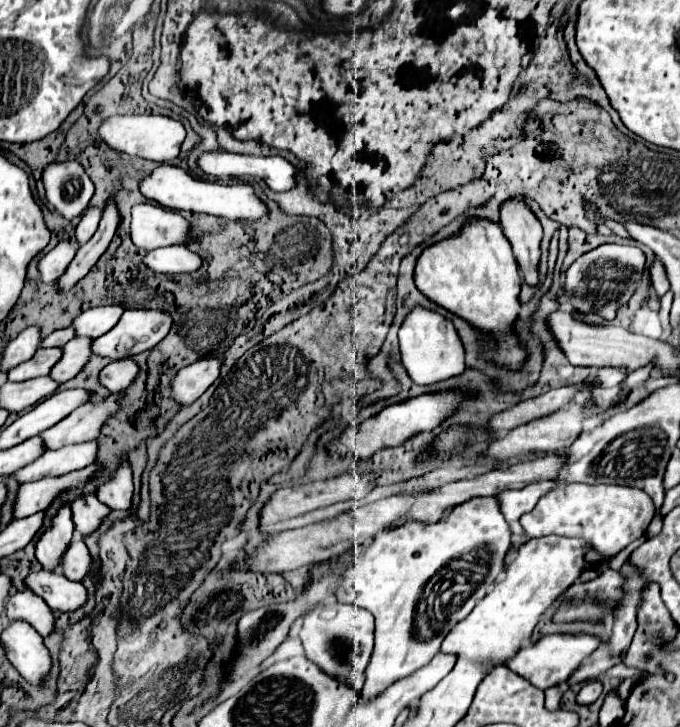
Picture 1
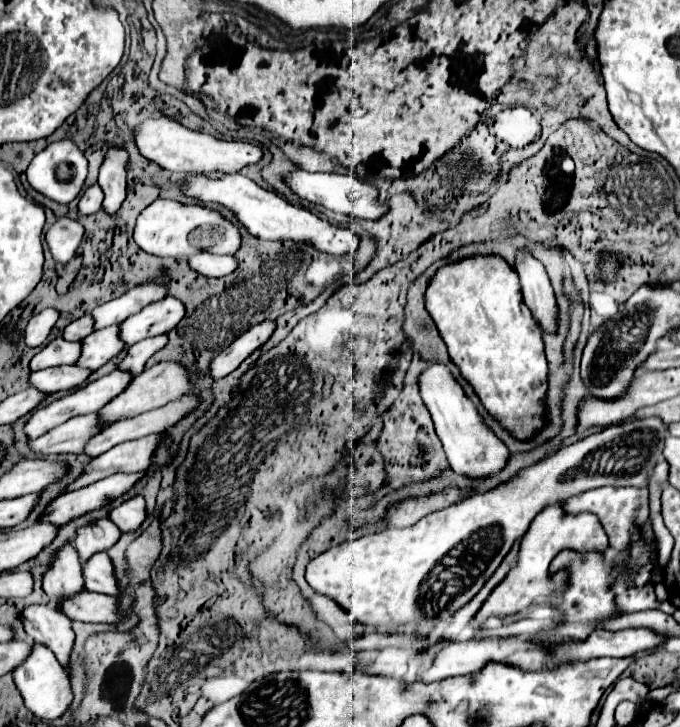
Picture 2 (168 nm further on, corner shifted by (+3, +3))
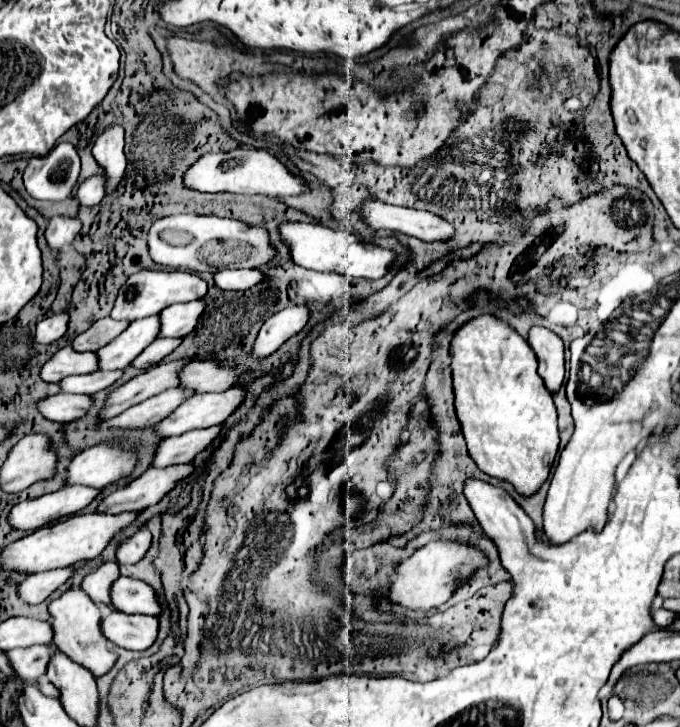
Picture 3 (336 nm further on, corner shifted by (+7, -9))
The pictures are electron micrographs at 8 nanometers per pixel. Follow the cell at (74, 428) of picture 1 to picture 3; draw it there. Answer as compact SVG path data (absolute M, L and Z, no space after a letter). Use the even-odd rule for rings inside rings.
M190 362L178 370L180 388L190 390L192 394L222 392L236 384L238 372L218 368L214 362Z

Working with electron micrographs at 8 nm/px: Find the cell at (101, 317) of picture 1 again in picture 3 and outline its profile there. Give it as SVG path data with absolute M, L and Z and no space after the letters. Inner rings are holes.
M142 270L138 274L132 274L126 284L120 288L116 304L112 308L112 318L114 320L140 320L148 316L156 316L160 310L164 310L170 304L176 302L190 302L190 300L200 300L206 296L206 282L190 272L184 270L162 270L162 272L148 272Z

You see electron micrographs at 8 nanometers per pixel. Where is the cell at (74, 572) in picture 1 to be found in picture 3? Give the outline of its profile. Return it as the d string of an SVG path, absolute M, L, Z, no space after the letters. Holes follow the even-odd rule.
M120 576L118 580L114 580L110 588L110 606L124 614L160 614L160 604L154 590L148 584L128 576Z

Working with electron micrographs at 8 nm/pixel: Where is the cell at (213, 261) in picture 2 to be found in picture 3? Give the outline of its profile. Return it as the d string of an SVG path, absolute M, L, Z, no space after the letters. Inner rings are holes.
M220 270L214 274L214 286L220 290L248 290L262 278L258 270Z

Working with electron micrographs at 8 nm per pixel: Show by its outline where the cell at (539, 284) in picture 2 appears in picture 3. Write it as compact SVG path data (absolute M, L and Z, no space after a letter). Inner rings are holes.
M532 326L528 332L528 344L536 352L536 358L540 362L538 374L544 378L544 384L552 392L558 390L564 380L564 342L562 338L544 326Z

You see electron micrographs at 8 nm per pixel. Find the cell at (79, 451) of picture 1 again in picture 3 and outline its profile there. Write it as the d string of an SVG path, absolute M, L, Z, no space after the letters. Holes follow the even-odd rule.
M238 386L220 394L208 392L208 394L192 396L184 400L172 412L172 416L166 416L166 420L160 420L158 424L154 424L152 430L160 438L168 438L168 436L180 436L194 428L218 426L236 410L242 398L244 398L244 392Z

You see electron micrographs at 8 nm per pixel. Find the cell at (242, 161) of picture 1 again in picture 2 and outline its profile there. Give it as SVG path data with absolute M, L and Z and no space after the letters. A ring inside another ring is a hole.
M296 170L286 176L286 182L300 198L320 204L332 212L342 212L356 220L378 220L388 212L388 204L378 200L378 188L356 176L344 176L344 174L336 174L336 172L334 174L316 174L316 172Z

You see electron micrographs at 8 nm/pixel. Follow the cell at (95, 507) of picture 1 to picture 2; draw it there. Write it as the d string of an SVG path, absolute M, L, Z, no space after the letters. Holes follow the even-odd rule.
M104 518L80 528L74 548L80 554L80 560L86 562L98 552L108 552L118 542L118 538L120 534L118 528L114 528L114 522L110 518Z

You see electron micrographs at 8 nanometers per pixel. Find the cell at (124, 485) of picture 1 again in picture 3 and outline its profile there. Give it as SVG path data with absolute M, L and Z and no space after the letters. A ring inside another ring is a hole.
M140 526L134 536L130 536L128 540L120 540L118 550L116 550L116 560L120 564L138 562L146 554L146 550L150 548L150 542L152 542L150 530L146 526Z

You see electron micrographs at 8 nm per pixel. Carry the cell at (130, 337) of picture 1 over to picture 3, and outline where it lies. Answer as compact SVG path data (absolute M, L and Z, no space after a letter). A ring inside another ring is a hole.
M202 300L186 302L186 304L172 304L164 308L158 318L160 318L160 332L158 338L182 338L190 334L204 310Z

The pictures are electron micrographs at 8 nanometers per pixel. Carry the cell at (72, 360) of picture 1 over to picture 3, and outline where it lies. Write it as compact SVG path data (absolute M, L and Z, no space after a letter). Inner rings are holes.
M158 316L132 322L122 336L98 348L98 370L124 370L152 340L156 340L158 326Z

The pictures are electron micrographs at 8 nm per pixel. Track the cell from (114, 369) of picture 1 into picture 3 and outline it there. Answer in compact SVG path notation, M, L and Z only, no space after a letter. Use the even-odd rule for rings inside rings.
M158 338L140 356L134 358L132 366L138 370L144 370L154 364L160 364L178 344L180 344L180 338Z

